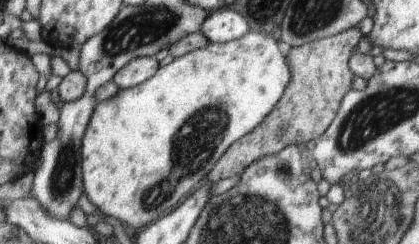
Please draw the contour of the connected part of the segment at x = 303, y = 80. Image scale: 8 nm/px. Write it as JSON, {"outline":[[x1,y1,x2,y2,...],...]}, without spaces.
{"outline":[[353,27,333,37,317,39,299,47,285,48,287,63,291,69,291,81,285,87,283,97,257,128,224,151,211,168,206,181,218,183,221,179,241,174,246,167,263,156,279,153,288,144,301,146,311,139,320,138,335,119,341,100,351,91,353,72,349,69,348,61,362,37,361,29]]}

